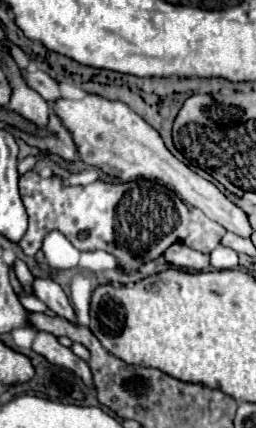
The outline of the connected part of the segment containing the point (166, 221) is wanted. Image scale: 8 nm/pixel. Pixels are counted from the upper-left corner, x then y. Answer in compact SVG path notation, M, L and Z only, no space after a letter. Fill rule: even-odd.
M30 170L20 176L20 196L28 212L28 230L18 244L28 256L34 256L42 248L48 232L58 230L78 250L108 250L118 258L124 272L134 272L134 260L154 260L174 242L210 254L226 234L222 224L210 220L202 210L186 206L170 188L146 178L132 182L96 180L88 186L66 186L60 176L42 178ZM80 230L90 230L90 236L80 240Z

